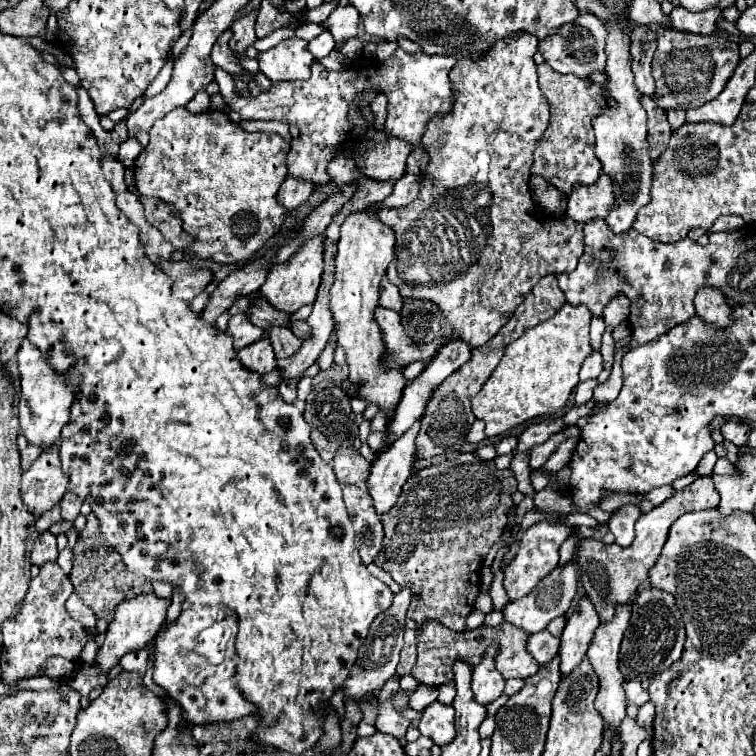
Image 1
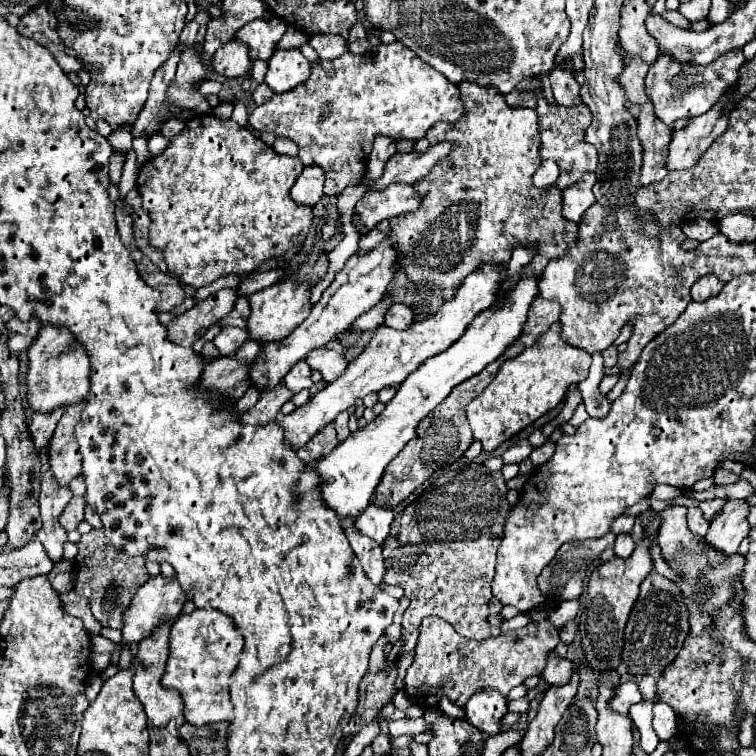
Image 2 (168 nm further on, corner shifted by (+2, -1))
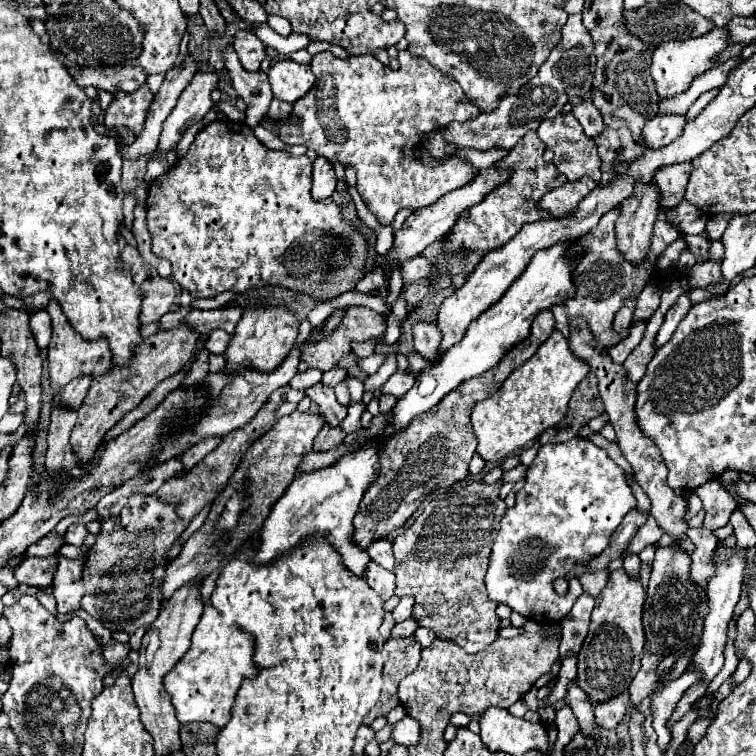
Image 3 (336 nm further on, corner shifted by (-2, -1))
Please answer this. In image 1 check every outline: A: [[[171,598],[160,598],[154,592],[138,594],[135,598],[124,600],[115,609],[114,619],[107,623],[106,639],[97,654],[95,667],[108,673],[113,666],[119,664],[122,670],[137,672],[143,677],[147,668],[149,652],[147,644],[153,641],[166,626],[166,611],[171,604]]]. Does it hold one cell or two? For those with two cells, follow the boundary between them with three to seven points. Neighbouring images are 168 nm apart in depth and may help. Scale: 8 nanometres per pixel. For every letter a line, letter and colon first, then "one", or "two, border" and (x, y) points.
A: two, border (146, 648), (142, 647), (128, 651), (118, 663)

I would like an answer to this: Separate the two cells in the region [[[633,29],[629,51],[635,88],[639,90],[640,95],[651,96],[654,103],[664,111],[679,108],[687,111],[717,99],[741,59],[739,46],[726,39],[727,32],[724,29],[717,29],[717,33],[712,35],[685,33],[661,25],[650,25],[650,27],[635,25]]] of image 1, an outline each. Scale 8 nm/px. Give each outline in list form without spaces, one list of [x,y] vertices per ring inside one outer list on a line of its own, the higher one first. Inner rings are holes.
[[[635,25],[630,41],[631,70],[635,88],[640,95],[653,96],[655,81],[652,76],[652,60],[655,56],[657,38],[649,26]]]
[[[650,25],[657,38],[655,56],[652,60],[652,76],[655,90],[654,103],[664,111],[698,108],[717,99],[732,77],[740,62],[739,46],[726,39],[727,32],[717,29],[712,35],[681,32],[661,25]]]

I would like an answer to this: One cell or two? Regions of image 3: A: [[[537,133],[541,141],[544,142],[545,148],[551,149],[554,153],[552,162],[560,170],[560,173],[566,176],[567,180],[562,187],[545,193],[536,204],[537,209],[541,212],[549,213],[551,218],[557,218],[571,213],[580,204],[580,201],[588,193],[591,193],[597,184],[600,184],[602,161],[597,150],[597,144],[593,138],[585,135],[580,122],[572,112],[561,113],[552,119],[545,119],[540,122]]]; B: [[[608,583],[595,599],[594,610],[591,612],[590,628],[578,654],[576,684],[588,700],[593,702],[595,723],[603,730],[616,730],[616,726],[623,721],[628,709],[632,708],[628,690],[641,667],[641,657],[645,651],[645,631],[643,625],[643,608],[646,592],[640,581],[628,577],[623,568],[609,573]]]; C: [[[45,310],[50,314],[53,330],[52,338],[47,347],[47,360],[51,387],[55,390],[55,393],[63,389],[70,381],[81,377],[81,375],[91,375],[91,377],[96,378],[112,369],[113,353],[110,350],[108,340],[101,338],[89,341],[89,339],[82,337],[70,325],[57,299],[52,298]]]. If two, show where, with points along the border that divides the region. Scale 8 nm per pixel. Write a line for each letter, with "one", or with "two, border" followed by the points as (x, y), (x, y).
A: two, border (567, 182), (578, 180), (586, 175), (597, 183)
B: two, border (627, 694), (622, 693), (613, 696), (604, 703), (596, 703), (594, 705)
C: one

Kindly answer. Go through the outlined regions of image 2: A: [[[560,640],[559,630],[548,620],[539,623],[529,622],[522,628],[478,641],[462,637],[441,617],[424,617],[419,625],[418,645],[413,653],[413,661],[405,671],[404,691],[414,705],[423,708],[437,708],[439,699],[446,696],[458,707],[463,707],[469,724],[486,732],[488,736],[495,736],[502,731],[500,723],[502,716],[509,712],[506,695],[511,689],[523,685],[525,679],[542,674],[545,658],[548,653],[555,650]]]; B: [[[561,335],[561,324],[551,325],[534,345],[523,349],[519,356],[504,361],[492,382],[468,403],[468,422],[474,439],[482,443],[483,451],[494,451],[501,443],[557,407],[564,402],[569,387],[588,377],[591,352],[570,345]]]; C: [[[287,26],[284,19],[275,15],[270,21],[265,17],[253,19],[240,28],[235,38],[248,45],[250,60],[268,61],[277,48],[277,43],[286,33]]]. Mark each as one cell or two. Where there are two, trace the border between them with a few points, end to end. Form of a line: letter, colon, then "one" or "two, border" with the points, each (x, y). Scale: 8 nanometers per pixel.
A: two, border (505, 696), (496, 687), (483, 687), (477, 690), (464, 703), (463, 707)
B: one
C: one

